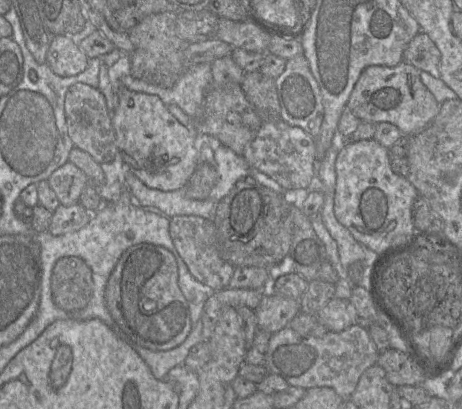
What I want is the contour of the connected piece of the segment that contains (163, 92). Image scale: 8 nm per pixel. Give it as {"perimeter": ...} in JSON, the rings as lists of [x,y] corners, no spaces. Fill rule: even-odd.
{"perimeter":[[[206,62],[188,66],[171,88],[154,86],[131,75],[121,80],[123,88],[159,97],[168,111],[189,131],[195,127],[195,121],[191,117],[198,118],[201,115],[204,98],[211,83],[211,66]]]}

